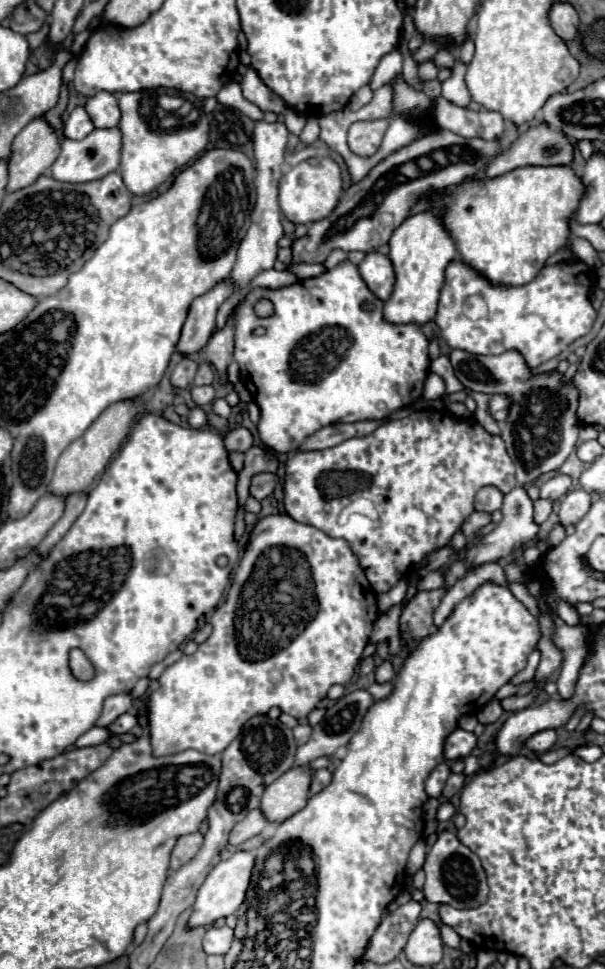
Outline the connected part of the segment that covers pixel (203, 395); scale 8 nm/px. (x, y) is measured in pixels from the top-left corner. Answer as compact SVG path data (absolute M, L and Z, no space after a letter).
M199 386L199 387L192 387L191 395L194 402L198 406L203 406L212 402L215 398L215 389L213 386Z

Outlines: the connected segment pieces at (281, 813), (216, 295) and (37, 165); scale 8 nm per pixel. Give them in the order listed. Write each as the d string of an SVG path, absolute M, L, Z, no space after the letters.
M296 765L266 787L260 809L270 821L284 821L304 809L314 771L308 765Z
M218 283L212 291L196 297L190 305L188 319L182 327L180 341L176 345L176 351L180 355L192 355L198 353L210 339L216 327L216 309L222 301L226 301L232 295L232 285L230 283Z
M46 119L30 121L14 139L8 161L8 193L32 185L58 159L58 133Z

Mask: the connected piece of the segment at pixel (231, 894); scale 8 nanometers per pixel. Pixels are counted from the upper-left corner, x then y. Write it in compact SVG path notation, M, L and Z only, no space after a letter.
M236 851L232 853L232 857L228 857L226 861L220 861L204 879L202 887L198 889L196 895L196 903L194 903L194 911L190 917L190 923L196 925L212 925L216 919L220 917L228 917L232 913L238 911L238 907L244 901L246 889L250 885L250 877L254 871L254 853L252 851Z

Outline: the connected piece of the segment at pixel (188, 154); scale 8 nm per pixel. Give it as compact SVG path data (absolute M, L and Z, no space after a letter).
M122 93L120 95L120 131L122 131L122 161L120 175L132 195L148 195L160 183L164 183L178 167L194 159L208 143L208 119L200 117L198 133L170 133L170 131L152 131L144 117L140 115L140 93Z

